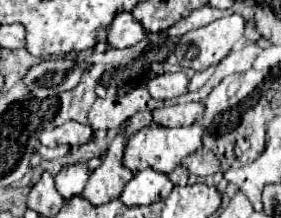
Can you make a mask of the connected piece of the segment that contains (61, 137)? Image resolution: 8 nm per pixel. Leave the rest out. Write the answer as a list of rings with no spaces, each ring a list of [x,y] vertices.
[[[67,121],[55,129],[45,129],[41,131],[41,145],[45,147],[57,147],[67,143],[72,149],[77,148],[89,141],[91,137],[91,127],[89,125],[81,125],[77,121]]]

